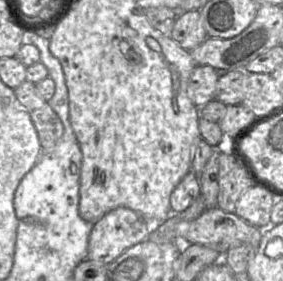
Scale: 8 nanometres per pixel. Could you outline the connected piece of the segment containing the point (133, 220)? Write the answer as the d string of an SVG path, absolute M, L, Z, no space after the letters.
M118 207L93 224L87 259L107 265L147 238L148 220L129 208Z

